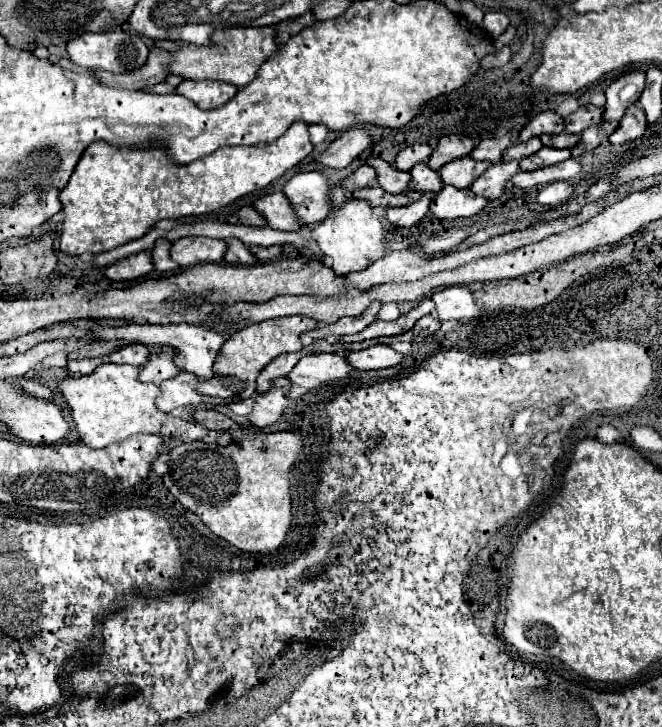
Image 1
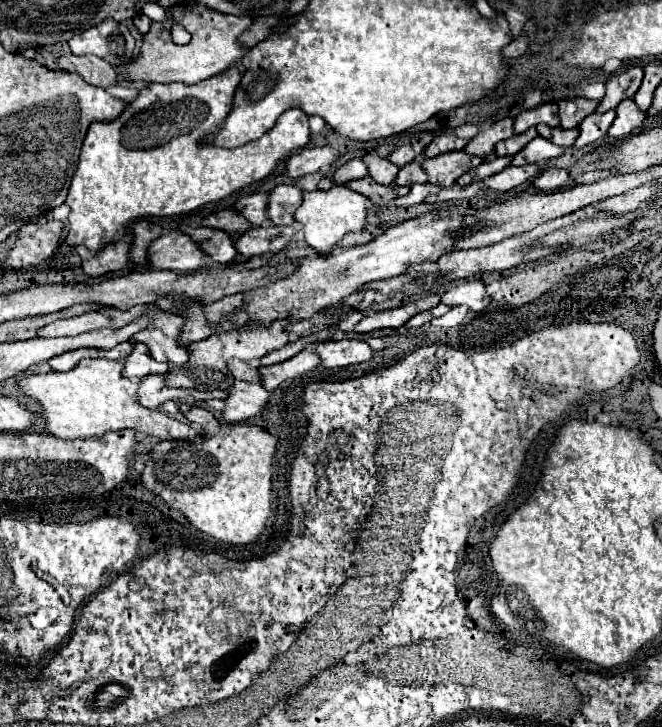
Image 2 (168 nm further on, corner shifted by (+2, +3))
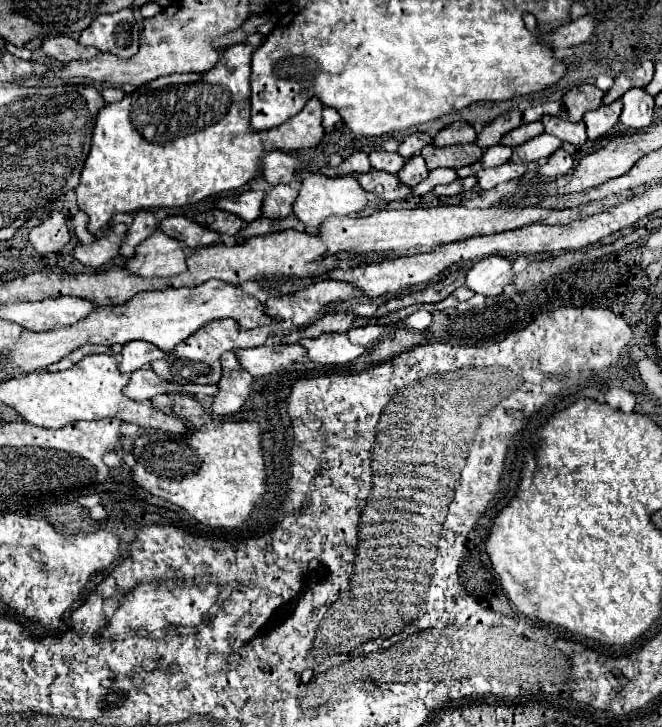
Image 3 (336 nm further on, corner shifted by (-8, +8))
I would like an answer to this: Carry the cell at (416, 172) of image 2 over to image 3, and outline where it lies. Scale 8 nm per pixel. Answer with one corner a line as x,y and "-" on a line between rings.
420,155
408,159
406,165
398,171
398,179
408,187
416,187
426,177
428,177
428,169
426,169
426,163
424,163
424,159

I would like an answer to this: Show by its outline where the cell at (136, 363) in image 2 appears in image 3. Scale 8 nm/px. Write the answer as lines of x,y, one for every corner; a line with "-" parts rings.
130,341
122,347
120,353
120,371
122,373
132,373
140,367
150,367
152,361
156,359
164,359
164,351
160,351
156,345
146,343
146,341

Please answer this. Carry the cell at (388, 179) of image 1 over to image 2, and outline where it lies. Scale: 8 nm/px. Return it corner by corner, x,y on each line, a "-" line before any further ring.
366,154
362,160
364,160
366,166
368,166
368,174
370,174
378,184
384,184
384,186
394,184
394,178
396,178
396,174
398,174
398,170
400,170
396,164
390,164
390,160
380,158
380,156
370,156
370,154

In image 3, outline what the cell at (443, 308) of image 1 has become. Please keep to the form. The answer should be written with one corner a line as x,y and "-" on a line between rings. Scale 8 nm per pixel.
490,255
488,259
480,259
472,269
468,269
466,285
486,297
500,295
506,285
514,281
512,261
508,257

